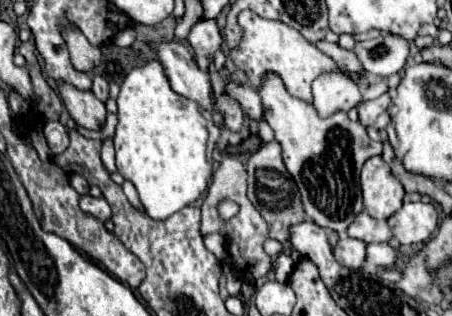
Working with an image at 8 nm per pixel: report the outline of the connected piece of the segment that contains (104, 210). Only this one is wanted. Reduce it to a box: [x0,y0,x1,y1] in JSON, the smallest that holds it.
[80,194,112,220]

